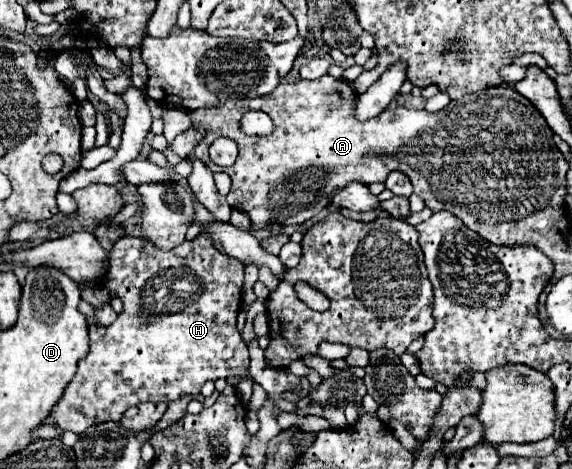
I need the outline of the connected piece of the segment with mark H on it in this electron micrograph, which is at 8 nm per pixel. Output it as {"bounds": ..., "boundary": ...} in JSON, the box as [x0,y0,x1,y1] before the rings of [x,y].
{"bounds":[49,235,249,435],"boundary":[[[199,235],[195,241],[185,241],[171,251],[161,251],[143,237],[121,237],[111,249],[105,287],[121,297],[125,309],[115,323],[99,325],[94,318],[95,309],[86,301],[80,301],[79,310],[86,317],[91,337],[91,351],[79,361],[77,373],[67,385],[63,401],[51,411],[49,421],[57,423],[61,431],[81,435],[91,425],[107,421],[119,423],[123,413],[133,405],[145,401],[171,403],[183,395],[197,397],[205,381],[229,377],[243,379],[249,375],[249,351],[235,325],[241,307],[243,265],[217,251],[207,237]]]}

